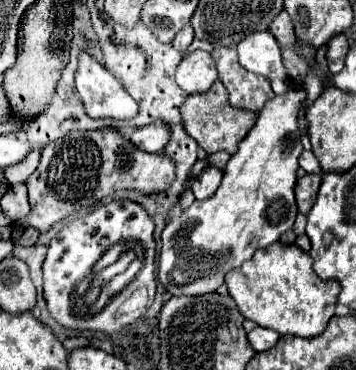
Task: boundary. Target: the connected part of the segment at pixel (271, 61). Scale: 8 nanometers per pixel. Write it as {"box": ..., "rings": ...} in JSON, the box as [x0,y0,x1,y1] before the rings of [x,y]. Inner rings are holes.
{"box":[237,32,289,95],"rings":[[[255,32],[237,44],[239,64],[271,82],[271,90],[282,95],[289,88],[287,68],[281,60],[281,48],[271,32]]]}

